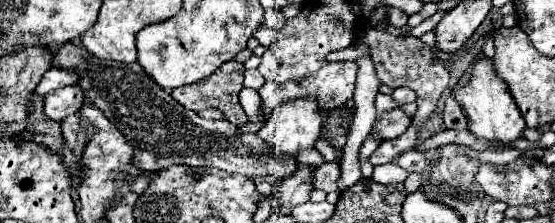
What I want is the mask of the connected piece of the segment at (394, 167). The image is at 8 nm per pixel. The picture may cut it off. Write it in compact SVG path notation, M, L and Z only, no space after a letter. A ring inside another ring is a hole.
M383 164L380 168L374 168L374 176L372 180L378 184L392 184L392 182L400 182L408 176L408 172L400 168L398 164Z

